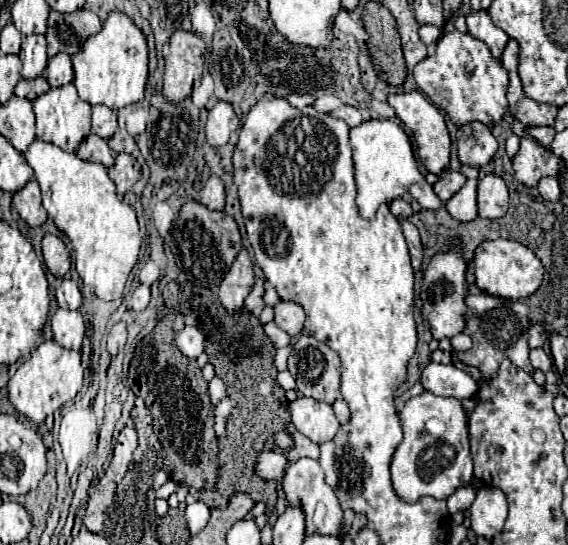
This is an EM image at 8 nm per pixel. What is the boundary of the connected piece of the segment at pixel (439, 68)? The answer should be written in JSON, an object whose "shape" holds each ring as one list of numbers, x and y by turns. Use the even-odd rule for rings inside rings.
{"shape":[[456,29,444,31,436,43,436,53,414,67,414,81,458,127,470,121,482,121,484,125,500,123,508,111,508,71,502,61,490,53,488,45,470,33]]}

